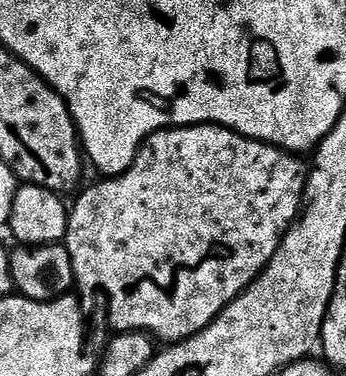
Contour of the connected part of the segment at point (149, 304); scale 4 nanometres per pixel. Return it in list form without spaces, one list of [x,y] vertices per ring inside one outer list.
[[[215,124],[177,126],[152,134],[136,153],[134,164],[127,172],[116,178],[96,180],[100,182],[94,183],[89,190],[81,189],[80,199],[71,203],[66,245],[72,257],[77,283],[97,286],[108,297],[108,318],[112,321],[113,331],[142,330],[145,334],[151,334],[153,339],[160,341],[161,338],[164,344],[175,344],[185,338],[193,338],[195,334],[205,330],[268,267],[268,262],[279,248],[284,235],[301,213],[306,166],[300,161],[297,155],[285,152],[279,146],[269,146],[267,142],[245,138],[235,130]]]

